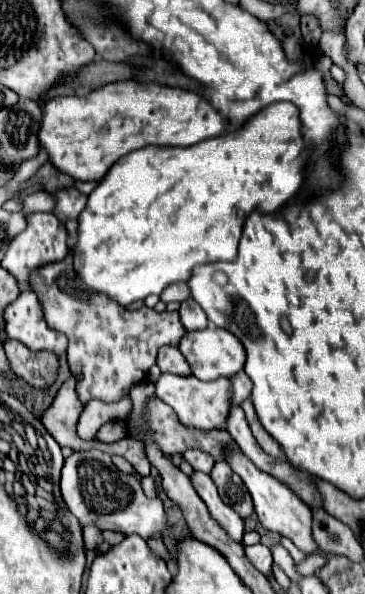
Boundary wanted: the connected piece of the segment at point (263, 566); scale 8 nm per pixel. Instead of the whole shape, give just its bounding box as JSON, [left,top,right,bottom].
[245,543,273,577]

